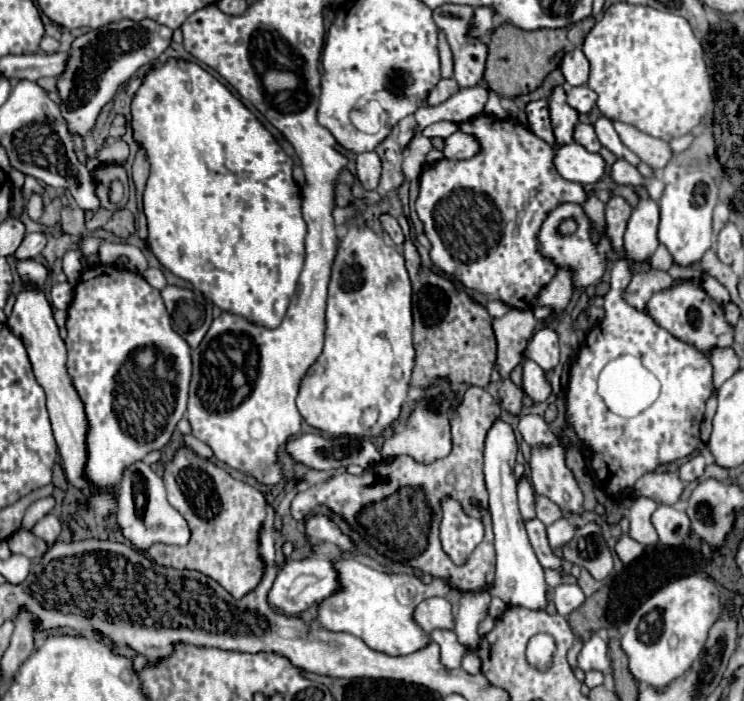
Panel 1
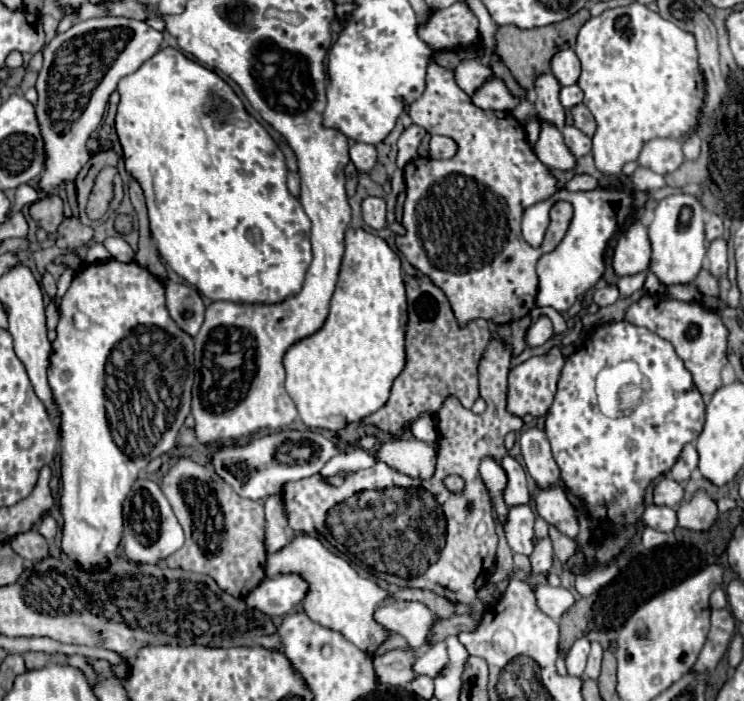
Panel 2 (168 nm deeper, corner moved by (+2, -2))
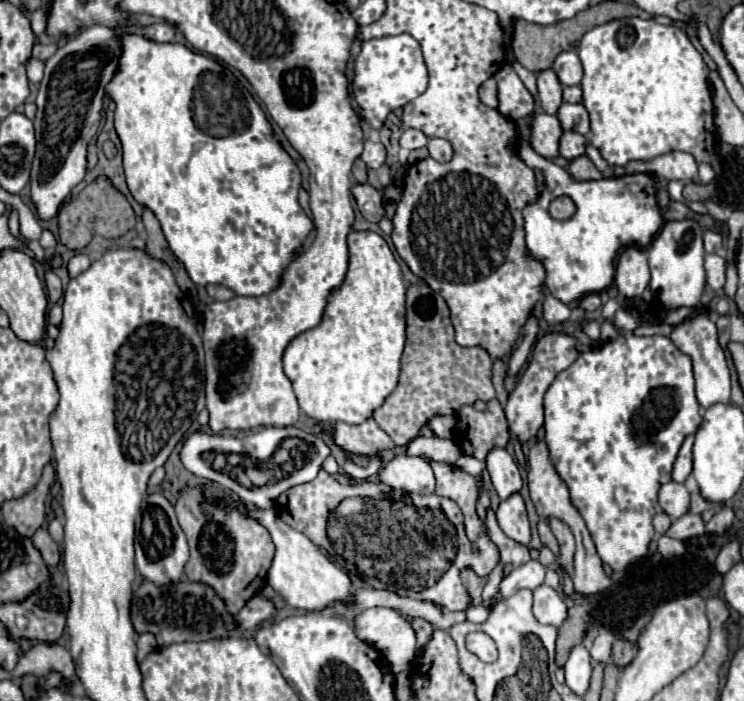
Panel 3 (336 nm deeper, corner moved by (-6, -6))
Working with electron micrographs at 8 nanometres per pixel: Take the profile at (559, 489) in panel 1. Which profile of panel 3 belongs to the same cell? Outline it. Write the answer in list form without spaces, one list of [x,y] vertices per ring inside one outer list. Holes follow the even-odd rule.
[[[551,518],[549,520],[549,526],[559,542],[559,566],[569,574],[573,576],[573,552],[575,552],[575,540],[573,540],[573,534],[569,530],[567,524],[563,524],[561,520],[555,520]]]

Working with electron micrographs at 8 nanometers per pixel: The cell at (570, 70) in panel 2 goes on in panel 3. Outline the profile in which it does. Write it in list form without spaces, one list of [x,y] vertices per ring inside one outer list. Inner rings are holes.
[[[575,50],[561,52],[553,62],[553,70],[563,86],[577,86],[583,78],[583,66]]]

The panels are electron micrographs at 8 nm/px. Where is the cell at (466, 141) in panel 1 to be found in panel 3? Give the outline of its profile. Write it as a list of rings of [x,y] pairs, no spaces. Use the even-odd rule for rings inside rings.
[[[433,138],[429,140],[427,144],[427,150],[429,150],[429,156],[437,162],[449,162],[451,156],[453,156],[453,148],[447,140],[441,140],[441,138]]]

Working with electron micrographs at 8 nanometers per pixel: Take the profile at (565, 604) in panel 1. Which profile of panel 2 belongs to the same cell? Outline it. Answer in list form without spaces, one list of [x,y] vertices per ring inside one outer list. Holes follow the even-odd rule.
[[[539,586],[535,590],[539,608],[551,616],[555,622],[575,604],[575,596],[567,588],[553,588],[553,586]]]

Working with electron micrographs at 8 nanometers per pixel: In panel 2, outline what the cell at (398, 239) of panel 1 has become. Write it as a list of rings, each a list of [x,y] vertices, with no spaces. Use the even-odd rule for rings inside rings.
[[[365,198],[363,200],[363,220],[375,230],[383,230],[387,226],[385,200],[383,198]]]

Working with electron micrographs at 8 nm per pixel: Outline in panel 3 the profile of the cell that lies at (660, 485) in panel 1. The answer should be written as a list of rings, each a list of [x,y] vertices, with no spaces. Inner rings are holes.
[[[667,482],[659,490],[659,506],[665,514],[669,514],[671,520],[677,520],[689,510],[689,492],[679,482]]]

